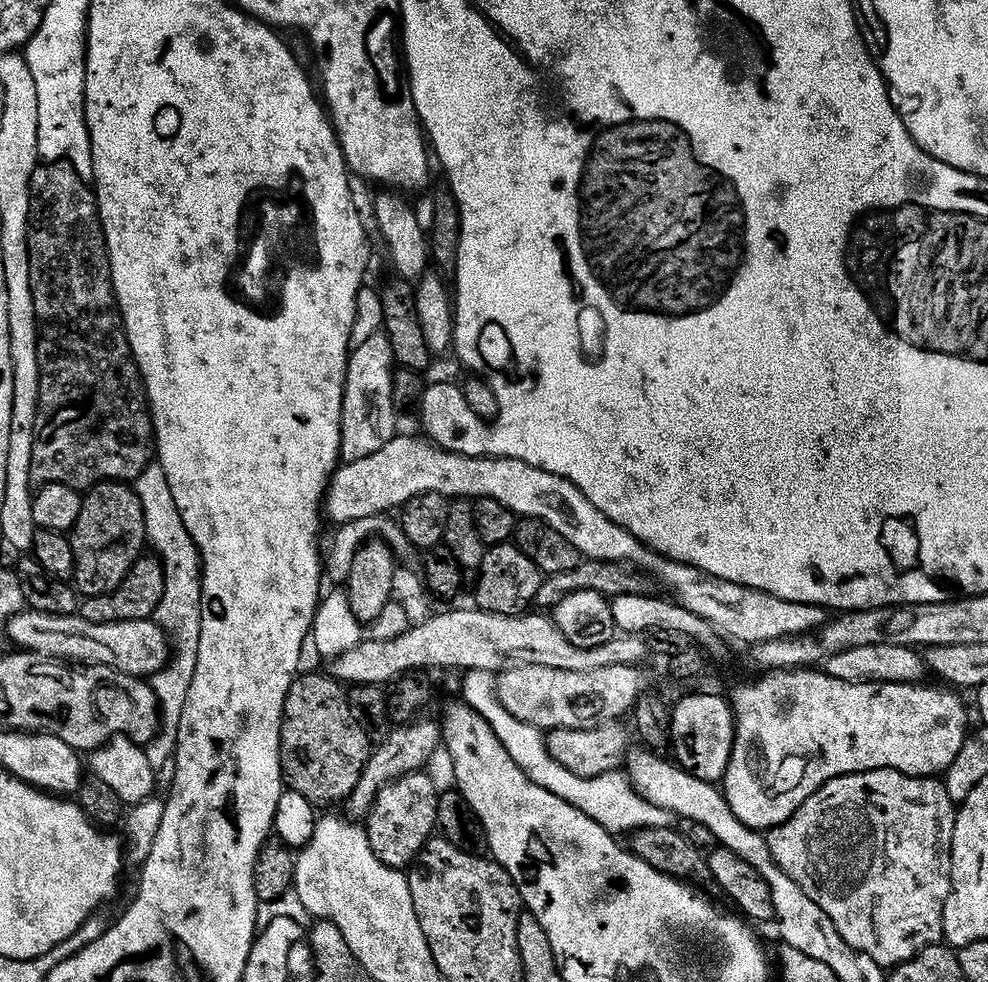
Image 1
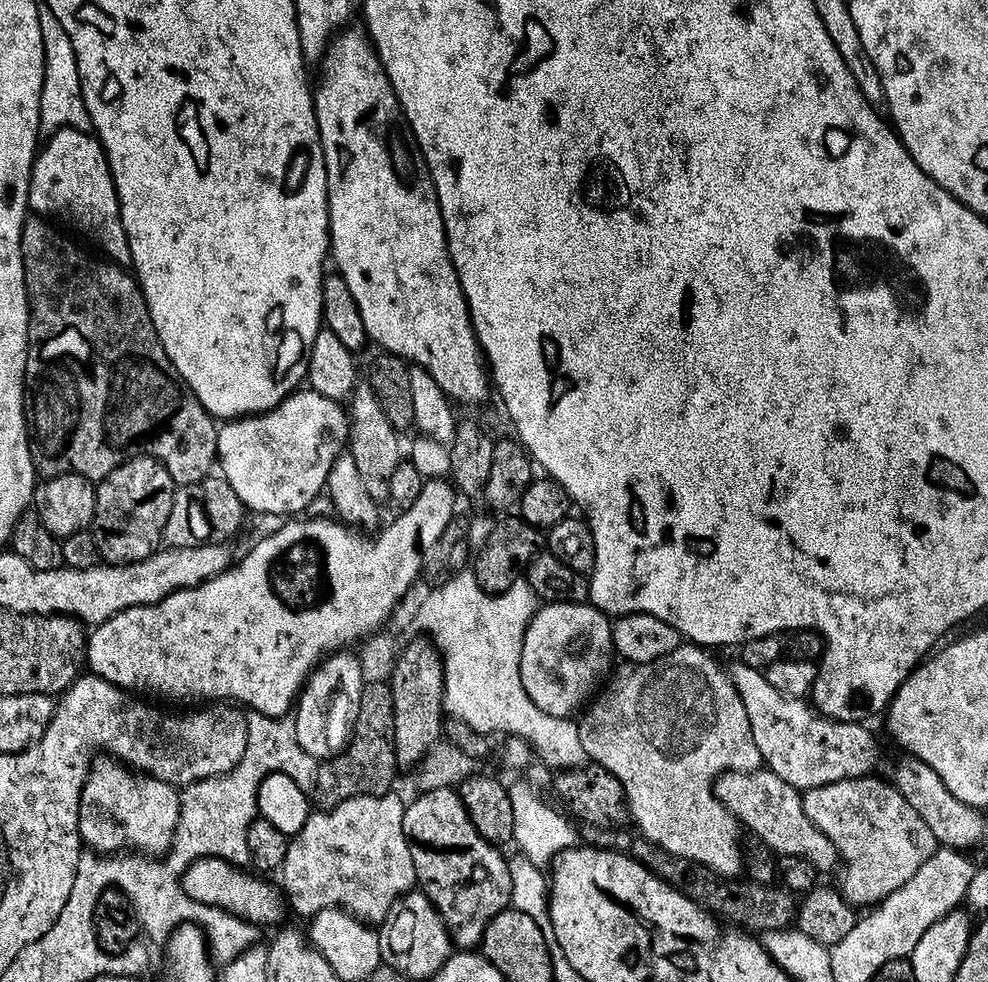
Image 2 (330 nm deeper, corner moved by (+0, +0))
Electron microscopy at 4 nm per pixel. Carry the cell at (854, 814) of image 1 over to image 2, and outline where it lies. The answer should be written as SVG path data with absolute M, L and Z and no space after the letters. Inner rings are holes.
M869 774L836 781L803 793L804 809L810 818L834 842L836 855L848 865L840 876L838 891L849 904L875 906L914 877L938 843L930 827L906 802L895 784L875 780Z

